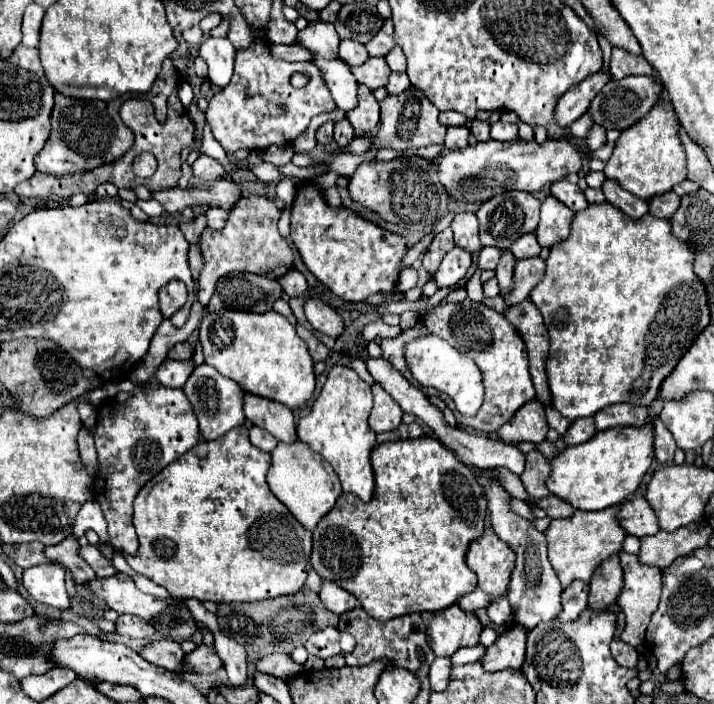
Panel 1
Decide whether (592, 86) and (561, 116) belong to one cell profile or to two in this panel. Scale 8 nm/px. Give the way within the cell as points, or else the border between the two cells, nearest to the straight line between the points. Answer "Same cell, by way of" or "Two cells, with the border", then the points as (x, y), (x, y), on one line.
Same cell, by way of (569, 116)

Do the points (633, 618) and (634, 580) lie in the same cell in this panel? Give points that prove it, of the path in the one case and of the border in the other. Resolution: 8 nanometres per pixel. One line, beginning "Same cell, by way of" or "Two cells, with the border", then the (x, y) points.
Same cell, by way of (644, 588)

